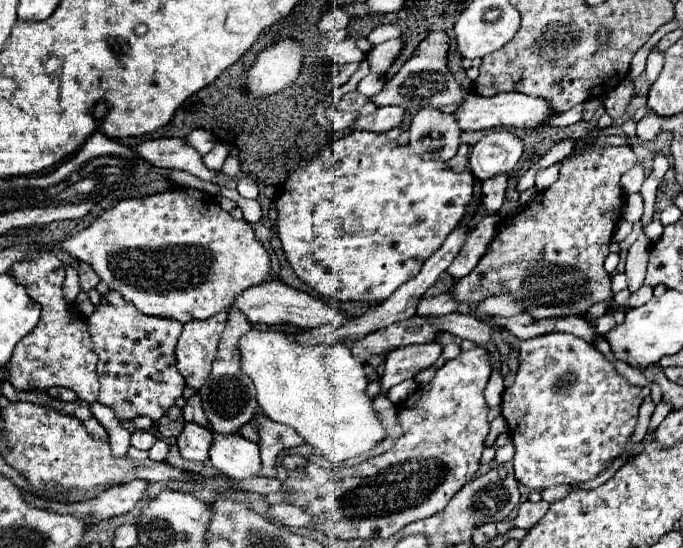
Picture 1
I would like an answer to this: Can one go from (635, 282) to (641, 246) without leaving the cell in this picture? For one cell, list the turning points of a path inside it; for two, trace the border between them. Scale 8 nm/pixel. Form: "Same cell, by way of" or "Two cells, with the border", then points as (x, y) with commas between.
Same cell, by way of (635, 264)

